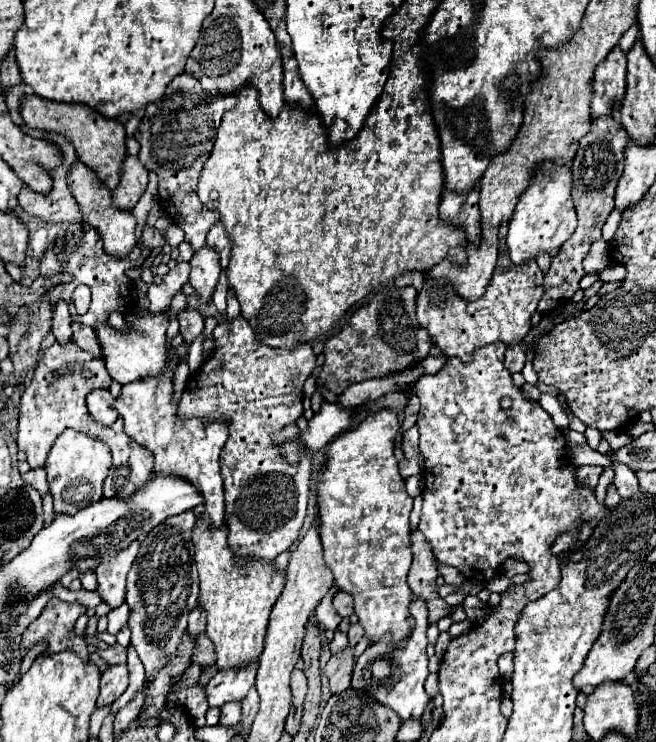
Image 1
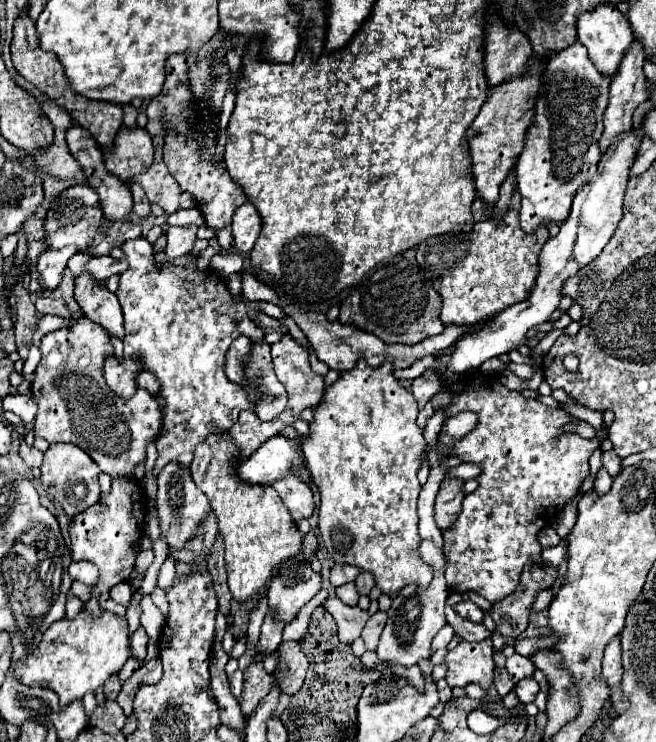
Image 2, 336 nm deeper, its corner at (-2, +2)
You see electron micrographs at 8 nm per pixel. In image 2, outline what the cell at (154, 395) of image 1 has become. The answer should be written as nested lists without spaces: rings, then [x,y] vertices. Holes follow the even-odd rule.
[[[144,236],[124,242],[122,250],[126,254],[126,260],[130,262],[130,268],[120,274],[116,290],[116,296],[120,298],[124,310],[124,352],[140,358],[144,362],[144,368],[158,376],[160,396],[166,402],[162,436],[156,440],[158,460],[154,466],[154,474],[158,474],[170,460],[180,460],[184,466],[190,466],[194,458],[194,448],[204,442],[208,434],[230,430],[244,408],[254,408],[254,404],[248,402],[246,390],[226,378],[224,358],[232,340],[236,340],[238,336],[262,338],[264,330],[256,328],[256,324],[246,314],[244,300],[232,296],[226,280],[222,276],[216,276],[216,272],[198,270],[194,262],[188,262],[186,266],[158,266],[154,260],[152,244]]]

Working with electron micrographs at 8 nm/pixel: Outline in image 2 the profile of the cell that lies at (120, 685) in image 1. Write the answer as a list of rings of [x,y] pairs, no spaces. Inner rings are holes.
[[[142,626],[130,636],[130,644],[132,644],[132,650],[134,650],[136,658],[140,662],[144,662],[144,658],[146,658],[146,646],[148,646],[148,634],[146,634],[146,630]]]

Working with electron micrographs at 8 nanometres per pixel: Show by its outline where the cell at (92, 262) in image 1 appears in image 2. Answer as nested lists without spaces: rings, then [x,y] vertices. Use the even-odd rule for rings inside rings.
[[[76,184],[62,190],[62,194],[58,194],[58,198],[50,202],[50,208],[46,212],[46,222],[44,222],[46,242],[50,248],[58,250],[64,248],[66,244],[76,244],[80,252],[88,252],[88,254],[110,254],[112,248],[122,246],[124,240],[130,238],[128,230],[132,228],[134,224],[128,220],[104,218],[104,212],[98,202],[98,194],[88,184]]]

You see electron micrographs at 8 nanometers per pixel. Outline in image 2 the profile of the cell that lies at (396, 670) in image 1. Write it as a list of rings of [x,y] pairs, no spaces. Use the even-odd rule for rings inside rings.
[[[422,540],[420,554],[422,554],[424,562],[428,562],[432,566],[434,578],[428,584],[428,588],[424,588],[424,590],[420,590],[418,586],[406,586],[404,590],[400,590],[398,596],[394,596],[392,606],[388,610],[390,618],[384,626],[384,632],[382,632],[378,648],[376,648],[380,660],[390,660],[390,662],[402,664],[402,666],[412,666],[412,664],[418,664],[422,658],[430,658],[430,644],[432,644],[434,636],[438,634],[438,630],[446,624],[444,608],[446,608],[446,598],[450,594],[448,584],[444,580],[446,556],[444,556],[442,548],[432,544],[430,540]]]

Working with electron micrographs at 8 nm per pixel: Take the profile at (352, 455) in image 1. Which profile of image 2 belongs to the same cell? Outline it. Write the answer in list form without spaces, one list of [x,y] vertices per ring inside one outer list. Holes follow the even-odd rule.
[[[364,358],[354,366],[354,370],[346,370],[340,374],[340,378],[326,388],[326,394],[322,398],[322,402],[314,408],[314,420],[310,422],[310,432],[302,442],[302,452],[306,458],[306,466],[312,474],[312,480],[316,482],[318,490],[320,490],[320,534],[324,538],[326,550],[328,554],[338,562],[338,564],[352,564],[358,566],[360,570],[370,570],[376,576],[376,586],[382,588],[384,594],[398,594],[406,584],[416,582],[420,588],[426,588],[432,580],[432,568],[420,558],[420,536],[418,536],[418,514],[416,514],[416,500],[420,494],[420,482],[416,478],[416,472],[420,468],[420,458],[422,452],[426,450],[426,440],[424,440],[424,430],[416,424],[416,416],[418,416],[418,402],[416,398],[412,398],[412,394],[400,384],[398,378],[394,378],[394,368],[390,362],[382,362],[380,366],[368,366],[368,362],[364,362]]]

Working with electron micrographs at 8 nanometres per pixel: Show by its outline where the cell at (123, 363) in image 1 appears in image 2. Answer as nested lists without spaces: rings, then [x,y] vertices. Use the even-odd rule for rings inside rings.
[[[86,268],[76,276],[74,298],[80,304],[86,318],[100,324],[108,332],[124,338],[124,318],[122,306],[114,292],[110,292],[104,284],[100,284]]]

